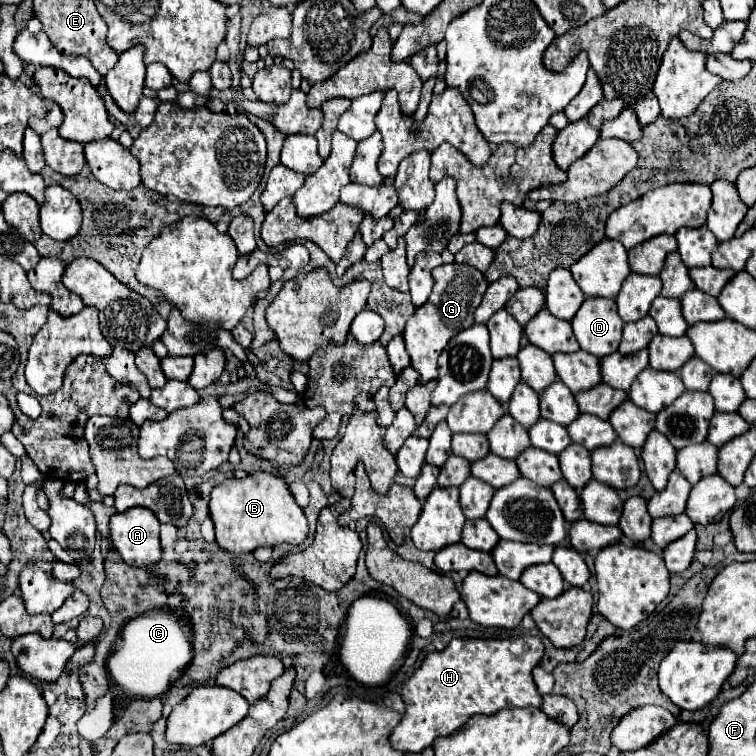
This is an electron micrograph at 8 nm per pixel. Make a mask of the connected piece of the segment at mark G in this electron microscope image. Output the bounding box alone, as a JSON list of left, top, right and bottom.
[403,264,489,384]

